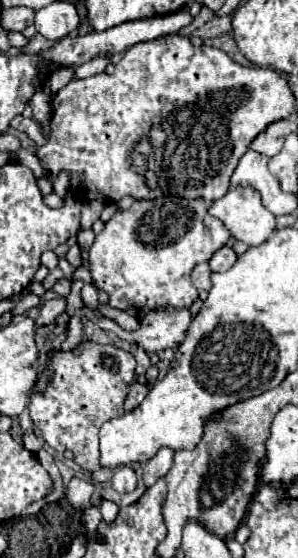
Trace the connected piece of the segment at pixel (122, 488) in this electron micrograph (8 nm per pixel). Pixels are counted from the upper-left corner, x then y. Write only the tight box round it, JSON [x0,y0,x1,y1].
[112,465,136,493]

